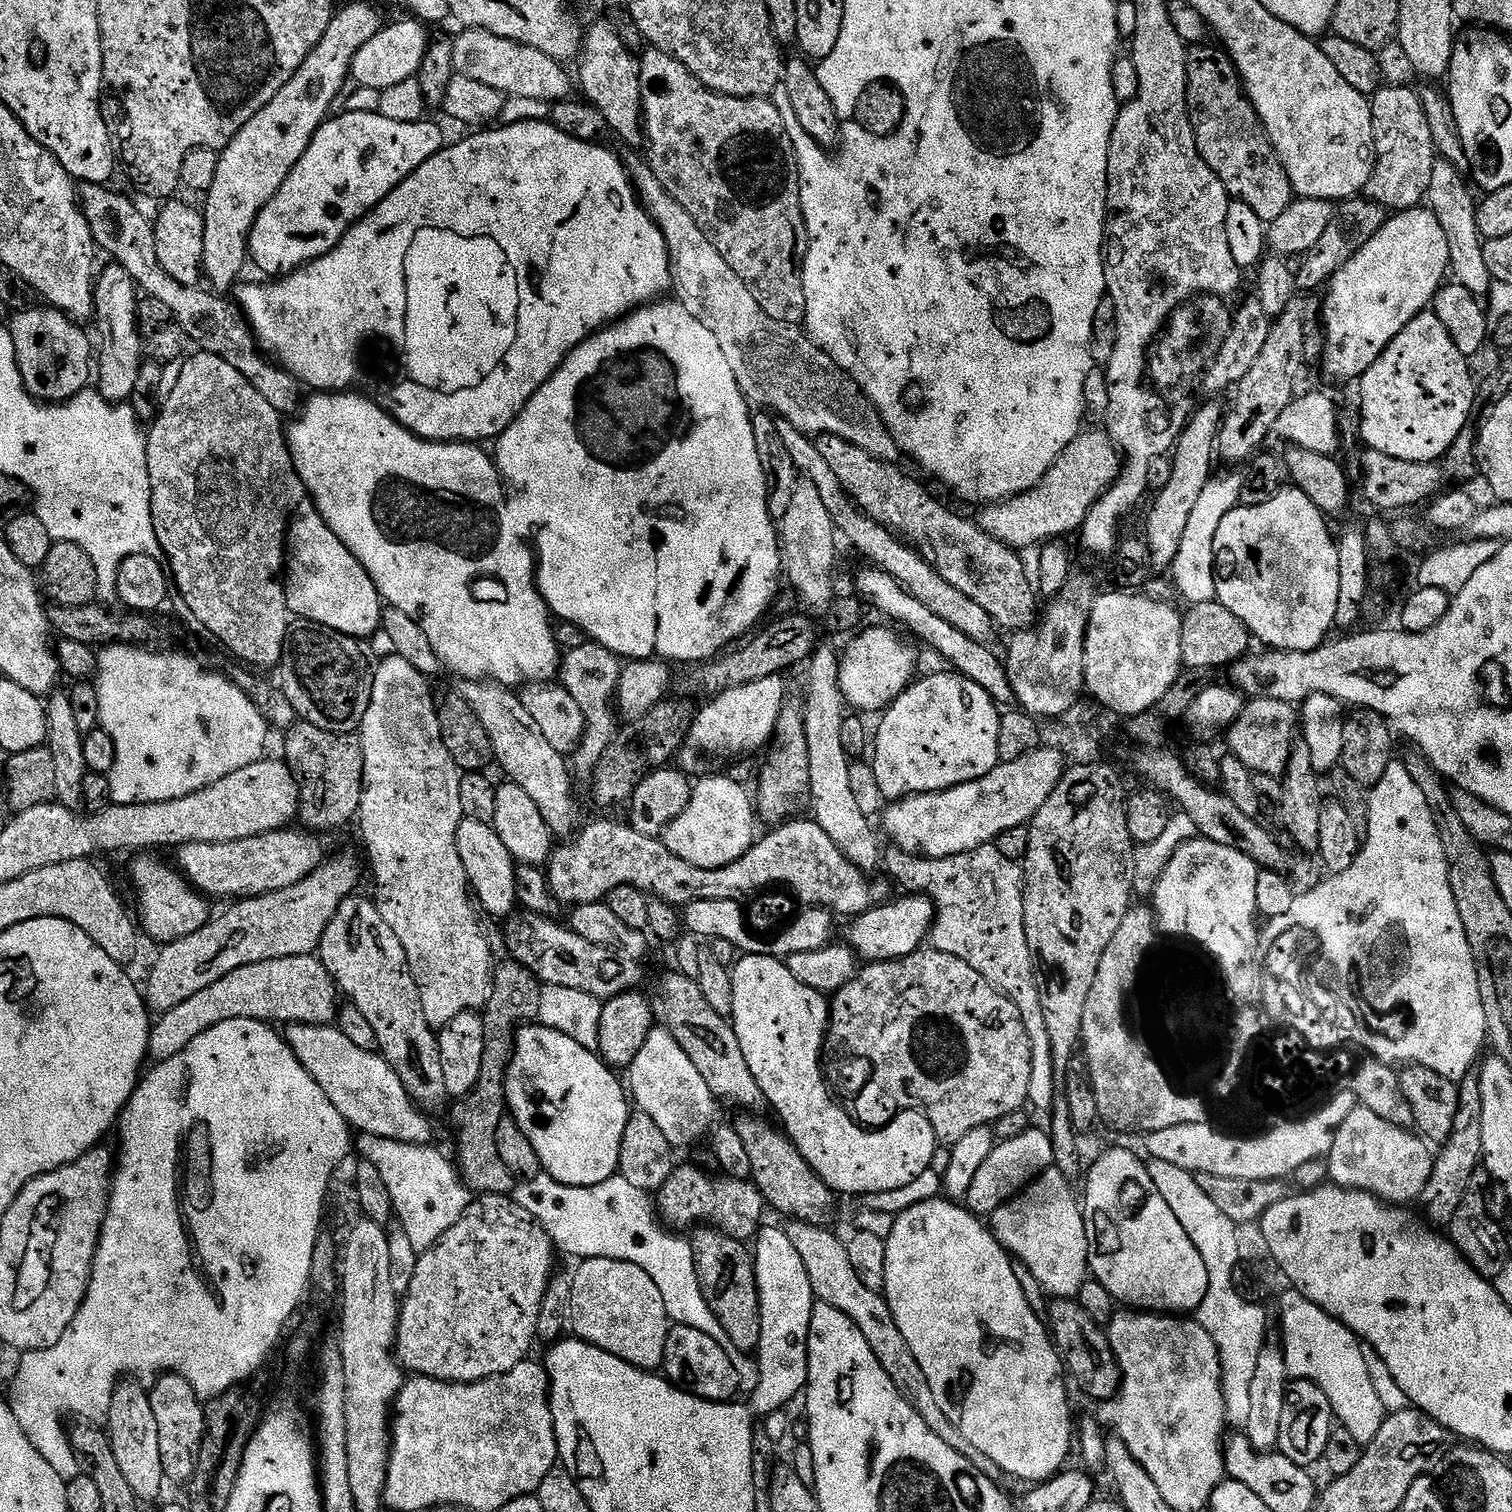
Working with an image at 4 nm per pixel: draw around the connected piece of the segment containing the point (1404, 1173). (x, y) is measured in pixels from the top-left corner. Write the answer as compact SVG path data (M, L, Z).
M1356 1106L1345 1120L1341 1120L1326 1163L1332 1175L1329 1176L1331 1183L1349 1190L1371 1192L1393 1206L1408 1206L1411 1200L1412 1203L1419 1201L1422 1190L1426 1190L1433 1159L1429 1141L1415 1131L1400 1128L1374 1114L1373 1110Z

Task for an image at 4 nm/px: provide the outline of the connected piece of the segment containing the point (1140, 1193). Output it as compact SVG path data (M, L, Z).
M1112 1148L1093 1162L1089 1172L1087 1169L1083 1184L1082 1211L1088 1239L1088 1267L1095 1280L1110 1290L1113 1300L1132 1310L1157 1314L1195 1313L1206 1298L1206 1262L1202 1262L1202 1254L1198 1254L1194 1242L1190 1242L1186 1230L1182 1230L1182 1222L1174 1218L1174 1210L1166 1206L1166 1198L1162 1198L1158 1186L1154 1186L1147 1163L1143 1159L1140 1161L1128 1148Z

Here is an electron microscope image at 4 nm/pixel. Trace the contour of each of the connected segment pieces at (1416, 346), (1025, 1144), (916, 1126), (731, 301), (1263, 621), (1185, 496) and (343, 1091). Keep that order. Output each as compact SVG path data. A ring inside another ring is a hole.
M1425 310L1420 312L1415 316L1411 322L1408 323L1407 326L1404 327L1401 332L1396 335L1393 340L1390 342L1390 346L1386 346L1386 350L1382 355L1376 359L1374 362L1374 366L1370 366L1367 370L1365 370L1363 376L1359 377L1358 385L1360 384L1360 436L1365 440L1365 445L1368 448L1373 448L1374 450L1378 450L1382 454L1390 454L1390 458L1402 458L1402 462L1426 462L1427 464L1431 464L1433 462L1439 461L1443 458L1447 451L1450 450L1451 444L1455 442L1455 439L1458 438L1459 434L1461 434L1464 427L1470 424L1470 418L1468 415L1471 414L1472 408L1474 409L1474 405L1476 404L1476 396L1477 396L1477 385L1472 382L1472 372L1468 369L1468 364L1470 364L1469 357L1463 356L1458 350L1458 346L1454 346L1454 338L1450 338L1450 334L1446 334L1446 326L1442 326L1442 322L1438 322L1438 318L1436 317L1436 313L1431 310Z
M1028 1128L1009 1140L1004 1140L993 1147L990 1158L982 1162L978 1174L974 1174L974 1182L970 1182L970 1190L966 1197L968 1211L981 1218L991 1217L1007 1200L1024 1191L1033 1180L1039 1178L1047 1168L1053 1167L1056 1151L1052 1145L1052 1137L1047 1131L1039 1132L1036 1128Z
M753 954L753 956L741 955L732 965L730 971L734 982L734 1010L730 1017L730 1023L738 1034L738 1046L742 1046L742 1055L746 1058L746 1066L750 1066L750 1074L754 1074L754 1082L758 1082L767 1107L769 1109L772 1107L780 1115L781 1121L779 1120L779 1123L782 1125L788 1139L800 1151L802 1158L806 1158L806 1162L816 1171L818 1178L822 1178L822 1182L826 1182L828 1188L837 1194L845 1192L848 1196L859 1198L866 1194L878 1194L882 1190L898 1190L898 1186L907 1186L909 1182L914 1182L914 1178L918 1178L918 1174L922 1174L922 1170L932 1167L932 1159L936 1153L938 1141L934 1134L934 1126L930 1126L930 1122L922 1113L900 1110L893 1116L892 1121L884 1125L884 1127L869 1130L857 1123L834 1099L833 1093L830 1091L829 1081L822 1071L822 1012L820 1016L820 1007L823 1004L825 1007L826 1000L818 990L810 990L810 986L802 986L802 982L798 982L798 978L794 978L794 974L790 974L787 963L783 959L774 956L762 956L759 954Z
M628 150L628 153L623 153L622 159L640 205L648 211L648 216L666 238L668 253L672 258L675 299L684 304L686 310L690 310L690 314L694 314L694 318L698 318L698 322L702 322L702 326L706 326L706 330L714 334L714 338L718 338L718 346L722 346L722 354L726 354L726 362L730 365L730 370L734 370L734 378L745 400L753 405L760 404L756 406L790 422L790 426L794 426L805 436L837 436L854 446L862 446L862 450L880 460L899 461L902 456L900 445L888 432L884 419L880 417L868 395L812 341L807 331L795 324L775 320L770 314L766 314L762 306L758 306L758 298L750 294L750 286L746 286L746 282L742 282L742 278L738 278L734 270L730 270L730 265L726 263L726 258L722 258L722 254L718 254L714 242L710 242L710 238L702 234L698 222L694 222L694 218L686 214L684 207L664 189L662 182L658 182L647 159L636 152L639 151Z
M1289 486L1283 492L1274 494L1274 498L1270 498L1270 502L1262 502L1262 506L1237 506L1225 511L1222 523L1218 526L1218 534L1214 534L1212 539L1212 553L1216 559L1216 599L1222 606L1226 606L1226 610L1230 610L1230 614L1234 614L1234 618L1238 618L1248 627L1249 633L1255 639L1257 636L1264 643L1261 645L1282 652L1309 652L1329 639L1328 631L1333 631L1335 610L1338 607L1338 540L1334 532L1332 536L1327 523L1329 521L1318 510L1318 506L1314 506L1314 502L1310 502L1310 498L1306 498L1306 494L1302 494L1302 490L1295 486Z
M1204 404L1189 419L1184 432L1176 442L1174 455L1171 457L1173 470L1170 482L1155 493L1152 510L1148 514L1148 533L1146 539L1152 551L1153 569L1171 569L1178 550L1181 549L1182 538L1186 538L1186 526L1190 526L1190 514L1194 514L1194 506L1198 506L1198 498L1206 490L1213 479L1212 459L1218 456L1220 427L1224 422L1225 405Z
M290 1024L282 1035L314 1082L322 1086L322 1094L334 1102L334 1110L355 1131L357 1128L368 1136L377 1136L381 1142L433 1143L429 1113L418 1107L406 1086L402 1086L402 1078L394 1074L379 1051L358 1050L357 1044L332 1024Z

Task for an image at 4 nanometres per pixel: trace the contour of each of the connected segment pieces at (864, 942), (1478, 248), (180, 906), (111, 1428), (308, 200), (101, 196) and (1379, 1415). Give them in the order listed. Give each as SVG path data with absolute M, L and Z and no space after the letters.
M904 894L901 900L895 898L877 904L869 912L855 917L848 928L846 943L857 957L864 962L897 960L918 951L929 939L932 922L936 919L936 908L923 894Z
M1437 159L1428 187L1427 207L1438 218L1442 230L1446 230L1446 242L1450 246L1448 266L1455 283L1466 286L1466 290L1470 290L1470 294L1474 294L1477 298L1484 298L1488 295L1493 278L1486 266L1484 240L1478 230L1476 217L1478 200L1472 197L1471 191L1473 192L1473 189L1461 169L1454 167L1449 160Z
M140 854L133 859L136 861L132 864L132 884L136 887L136 896L140 899L140 912L144 915L143 931L145 928L149 938L157 940L157 945L163 946L186 938L186 934L194 934L194 930L202 930L202 926L206 926L209 922L210 913L208 913L209 901L197 892L171 863L163 864L156 856L159 855Z
M121 1382L116 1385L112 1406L106 1417L106 1428L112 1437L112 1449L114 1458L118 1458L118 1466L122 1466L122 1474L126 1482L130 1482L130 1490L140 1501L156 1500L160 1491L166 1485L164 1467L162 1466L162 1453L158 1446L158 1422L154 1419L154 1406L152 1397L147 1387L143 1388L140 1382Z
M347 110L333 115L331 118L324 121L323 126L319 128L319 130L314 134L314 138L310 142L310 146L306 150L306 154L302 154L302 158L298 162L298 166L294 166L294 170L291 172L290 175L286 178L286 182L282 182L282 186L278 190L278 194L274 194L274 198L270 202L266 202L266 206L263 208L263 210L258 214L258 218L254 222L254 226L252 227L252 232L250 235L248 235L248 251L250 253L250 260L251 263L254 265L257 264L258 267L261 268L262 271L265 272L265 277L268 278L283 278L285 276L288 276L291 274L291 272L296 272L298 269L303 268L305 264L309 264L310 262L314 262L318 258L322 258L326 254L330 254L330 250L334 250L338 246L338 242L340 239L342 239L343 236L347 234L348 231L350 231L359 220L361 220L364 215L368 213L372 208L376 208L381 202L384 201L384 199L390 195L391 192L395 190L397 186L403 182L403 180L406 179L410 174L414 174L414 170L418 170L418 166L422 166L422 162L426 162L429 160L435 152L439 152L441 148L445 147L446 139L444 140L444 132L442 129L439 128L436 124L431 124L431 119L425 118L422 120L419 120L416 124L411 124L410 122L393 122L391 118L386 118L385 116L381 116L379 112L349 112Z
M81 183L78 188L80 209L84 212L92 237L96 239L97 249L101 253L109 252L111 259L124 267L145 297L163 302L173 312L174 318L178 318L185 337L191 343L193 340L199 351L214 354L222 358L222 362L230 362L230 366L234 366L234 370L238 370L238 374L242 374L242 378L246 378L250 386L254 386L254 390L258 390L258 394L262 394L262 398L274 406L274 410L282 414L295 413L302 404L300 381L265 355L239 303L232 301L231 304L228 298L215 291L203 292L203 287L186 286L170 278L170 274L162 270L162 262L158 262L153 221L147 220L136 209L134 201L110 189L103 184L86 183Z
M1293 1288L1286 1290L1280 1298L1280 1320L1284 1332L1282 1347L1289 1377L1295 1380L1314 1381L1319 1385L1332 1406L1335 1419L1354 1435L1360 1445L1366 1447L1376 1438L1376 1434L1387 1418L1388 1410L1382 1406L1382 1400L1374 1387L1373 1376L1369 1370L1370 1362L1364 1354L1363 1343L1348 1327L1338 1322L1332 1315L1326 1314L1321 1307L1306 1299L1301 1292Z

